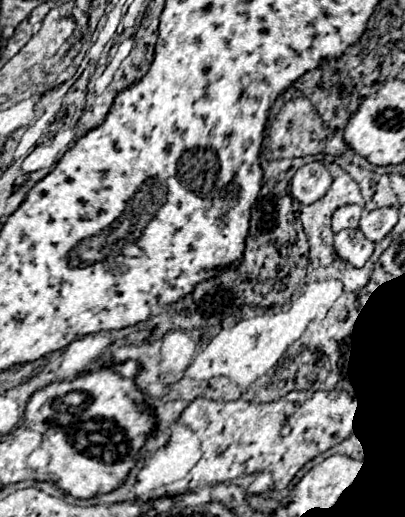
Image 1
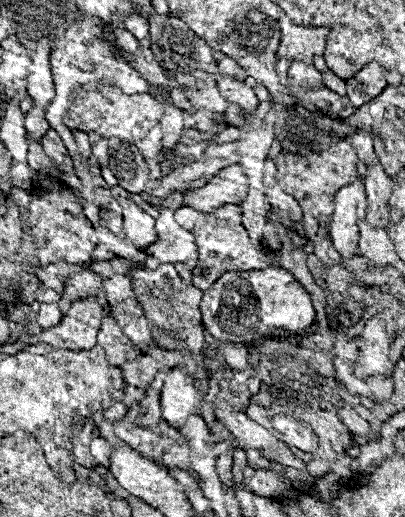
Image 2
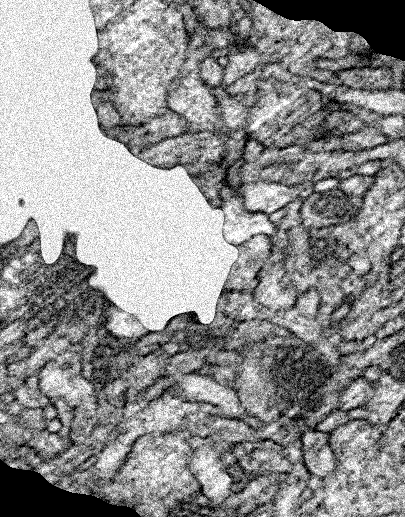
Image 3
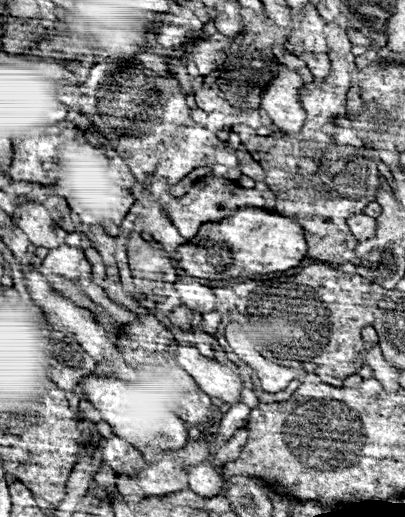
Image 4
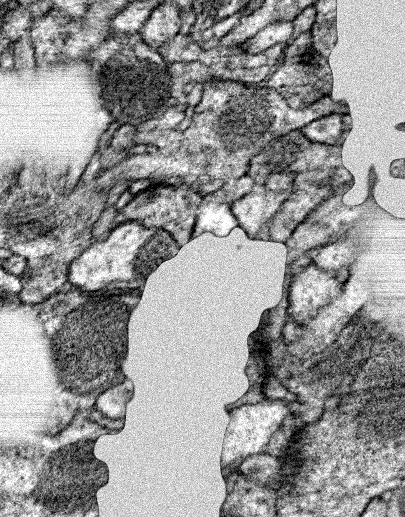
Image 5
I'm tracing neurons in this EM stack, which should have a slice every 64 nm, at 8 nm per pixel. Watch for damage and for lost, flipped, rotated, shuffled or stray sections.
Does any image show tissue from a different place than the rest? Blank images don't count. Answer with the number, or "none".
1

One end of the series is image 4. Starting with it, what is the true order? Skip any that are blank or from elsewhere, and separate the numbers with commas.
4, 5, 3, 2

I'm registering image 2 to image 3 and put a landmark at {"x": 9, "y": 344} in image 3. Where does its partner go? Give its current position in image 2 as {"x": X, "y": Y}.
{"x": 369, "y": 422}

